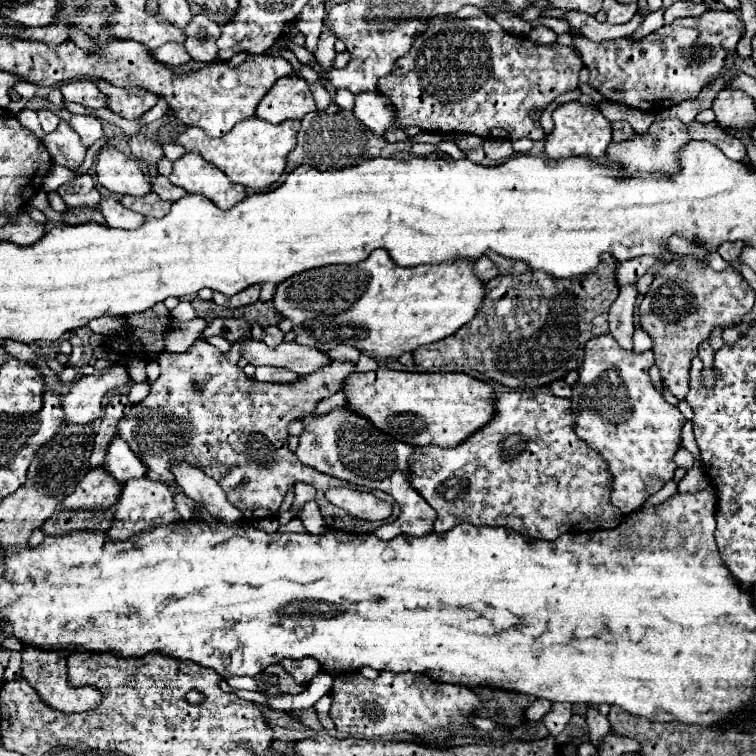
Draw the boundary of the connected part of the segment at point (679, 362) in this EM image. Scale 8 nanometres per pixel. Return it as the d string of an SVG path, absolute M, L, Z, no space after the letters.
M680 256L674 258L670 264L664 264L658 268L652 288L640 302L640 328L652 338L652 352L654 360L660 368L664 386L670 388L670 392L676 398L684 398L688 392L688 370L690 370L690 360L696 356L696 348L706 342L716 328L736 328L740 326L742 318L746 312L752 312L754 306L754 292L748 286L748 282L742 278L740 272L734 268L714 272L710 266L704 266L700 260L694 256Z

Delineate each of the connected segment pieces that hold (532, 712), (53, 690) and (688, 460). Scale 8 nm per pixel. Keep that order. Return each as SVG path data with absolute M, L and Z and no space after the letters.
M536 699L534 703L526 710L525 714L529 721L538 721L550 711L552 702L546 699Z
M24 646L22 650L22 676L38 690L42 700L62 712L86 712L92 708L100 706L100 690L92 686L84 688L74 688L68 684L68 666L66 666L66 652L56 652L56 650L42 650L36 646Z
M678 448L678 452L674 454L674 462L678 468L684 468L684 470L690 470L692 468L692 454L686 450L686 448Z

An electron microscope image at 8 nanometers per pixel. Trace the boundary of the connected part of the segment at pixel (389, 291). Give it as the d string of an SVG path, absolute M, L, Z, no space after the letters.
M374 250L368 260L360 262L360 264L354 264L354 266L324 266L324 268L314 268L314 270L308 270L308 272L302 272L302 274L296 274L296 276L290 276L288 280L284 280L284 284L278 284L276 286L276 294L272 298L274 302L274 308L288 320L292 320L294 324L294 332L296 332L296 342L298 344L304 344L304 346L312 346L312 348L318 348L318 350L332 350L340 344L350 344L354 348L358 348L360 352L368 354L368 356L378 356L378 358L400 358L404 352L414 352L416 348L420 346L428 346L428 344L434 344L438 340L444 340L448 336L452 336L458 328L462 328L464 324L468 324L476 310L480 308L480 302L484 298L484 288L482 288L482 282L474 276L472 272L472 262L466 262L466 260L460 260L456 264L438 264L438 266L420 266L420 268L400 268L396 266L388 252L386 250Z

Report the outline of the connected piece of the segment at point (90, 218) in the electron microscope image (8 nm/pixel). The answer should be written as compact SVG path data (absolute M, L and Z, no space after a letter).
M70 208L64 214L64 224L84 224L84 222L104 224L104 218L98 210L92 210L92 208Z

